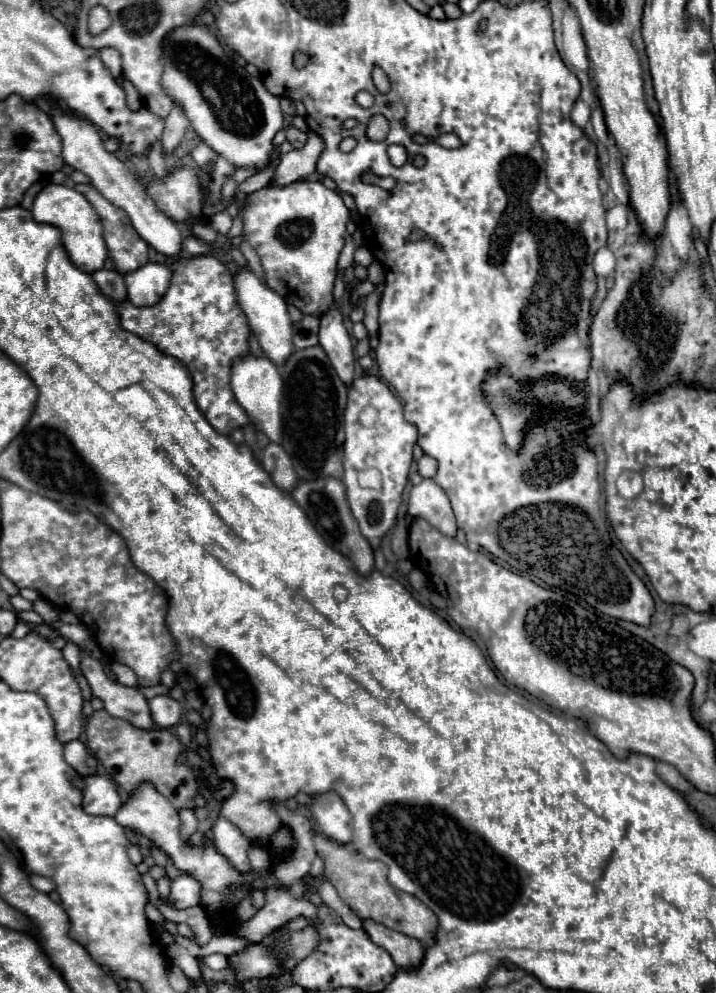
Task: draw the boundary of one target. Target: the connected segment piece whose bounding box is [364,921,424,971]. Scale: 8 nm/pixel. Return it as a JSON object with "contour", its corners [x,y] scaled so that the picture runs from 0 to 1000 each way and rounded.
{"contour":[[[508,927],[508,938],[517,942],[517,946],[536,954],[550,970],[556,972],[556,976],[570,978],[570,976],[581,976],[589,966],[592,966],[592,954],[587,948],[581,946],[570,946],[567,942],[559,942],[556,938],[547,938],[531,930],[520,930],[520,927]]]}

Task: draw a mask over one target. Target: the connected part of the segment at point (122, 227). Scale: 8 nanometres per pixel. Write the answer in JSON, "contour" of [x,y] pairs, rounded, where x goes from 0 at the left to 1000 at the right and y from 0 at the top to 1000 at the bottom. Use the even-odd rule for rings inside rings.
{"contour":[[[109,184],[103,190],[115,194],[140,217],[145,227],[145,241],[162,271],[173,277],[201,267],[207,263],[207,245],[190,235],[176,212],[145,200],[128,186]]]}

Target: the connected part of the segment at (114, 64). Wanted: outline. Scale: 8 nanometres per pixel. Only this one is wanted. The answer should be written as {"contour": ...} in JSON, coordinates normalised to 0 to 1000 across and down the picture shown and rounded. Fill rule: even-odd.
{"contour":[[[145,47],[145,49],[140,51],[140,57],[142,57],[145,65],[156,72],[159,78],[168,78],[168,76],[170,76],[170,59],[168,59],[168,53],[165,53],[162,49]]]}

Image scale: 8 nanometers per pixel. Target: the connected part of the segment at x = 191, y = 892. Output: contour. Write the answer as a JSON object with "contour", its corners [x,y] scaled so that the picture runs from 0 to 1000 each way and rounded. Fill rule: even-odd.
{"contour":[[[249,881],[237,889],[237,901],[235,901],[235,911],[243,915],[263,915],[277,911],[279,907],[279,889],[268,885],[265,881]]]}

